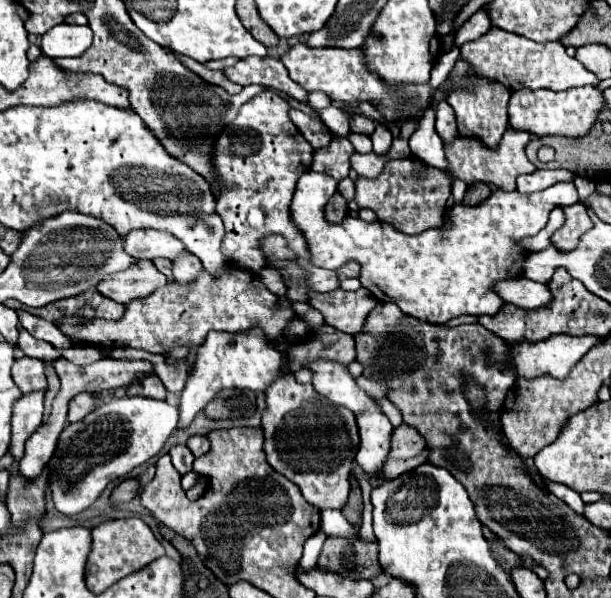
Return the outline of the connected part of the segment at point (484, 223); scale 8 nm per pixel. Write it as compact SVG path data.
M305 171L297 181L291 221L305 235L311 263L323 269L339 269L347 261L361 263L359 281L377 301L391 301L403 313L429 323L449 323L459 315L495 315L503 301L493 293L493 283L523 273L527 251L519 245L521 237L537 235L555 207L579 201L573 181L555 183L531 195L495 191L477 207L453 205L451 229L403 235L389 223L365 223L359 217L345 217L339 225L327 223L323 209L335 193L335 185L337 181L331 175L317 171Z

